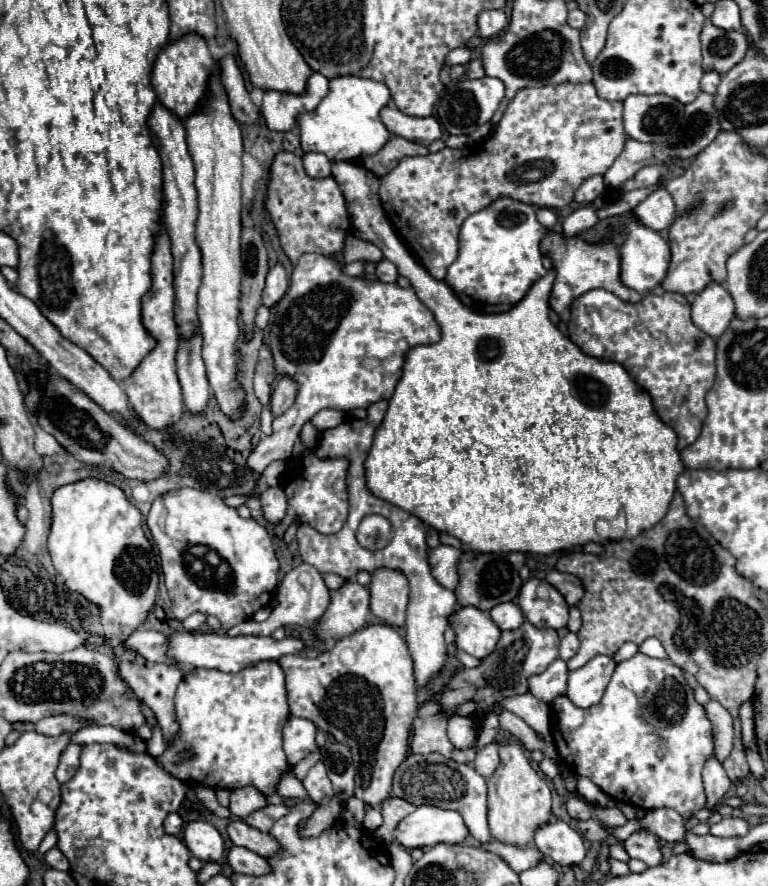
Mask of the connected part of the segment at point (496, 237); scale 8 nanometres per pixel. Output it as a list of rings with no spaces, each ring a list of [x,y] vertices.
[[[501,197],[501,199],[493,201],[493,205],[489,205],[487,209],[477,211],[471,217],[467,217],[465,223],[461,225],[459,255],[447,269],[445,283],[455,291],[459,301],[465,307],[469,307],[471,311],[477,311],[477,313],[509,311],[525,297],[529,287],[535,281],[539,281],[541,277],[545,277],[545,273],[547,273],[541,263],[541,251],[539,251],[539,243],[545,233],[547,233],[547,229],[537,221],[535,209],[531,205],[525,205],[525,203],[509,199],[509,197]]]

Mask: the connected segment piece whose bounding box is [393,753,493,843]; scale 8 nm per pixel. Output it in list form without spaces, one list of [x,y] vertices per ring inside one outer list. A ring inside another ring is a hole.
[[[439,753],[409,755],[395,773],[393,795],[413,805],[435,805],[441,809],[453,809],[463,817],[465,827],[477,841],[487,843],[493,839],[487,827],[487,779],[481,777],[471,765],[457,763]]]

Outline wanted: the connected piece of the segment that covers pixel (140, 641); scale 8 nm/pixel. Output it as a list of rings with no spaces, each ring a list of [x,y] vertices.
[[[139,629],[137,633],[133,633],[133,637],[129,637],[129,641],[125,641],[125,645],[129,645],[129,649],[137,649],[137,653],[141,653],[147,661],[159,661],[159,663],[167,663],[167,665],[177,665],[185,673],[185,667],[179,665],[173,657],[167,655],[169,639],[167,639],[165,633]]]

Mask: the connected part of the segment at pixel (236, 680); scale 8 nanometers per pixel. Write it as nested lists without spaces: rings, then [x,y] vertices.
[[[265,663],[257,669],[243,669],[241,673],[221,673],[217,669],[193,669],[187,673],[185,681],[177,687],[175,695],[177,721],[181,725],[181,737],[157,757],[157,761],[187,785],[203,785],[211,789],[239,789],[253,785],[263,795],[271,795],[277,781],[287,771],[289,763],[281,747],[281,731],[289,719],[285,673],[279,665]]]

